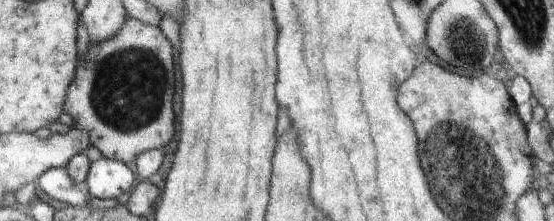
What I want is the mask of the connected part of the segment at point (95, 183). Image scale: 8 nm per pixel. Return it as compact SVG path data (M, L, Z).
M105 157L92 162L85 181L92 197L98 199L120 199L122 194L130 193L134 184L134 174L125 163Z

